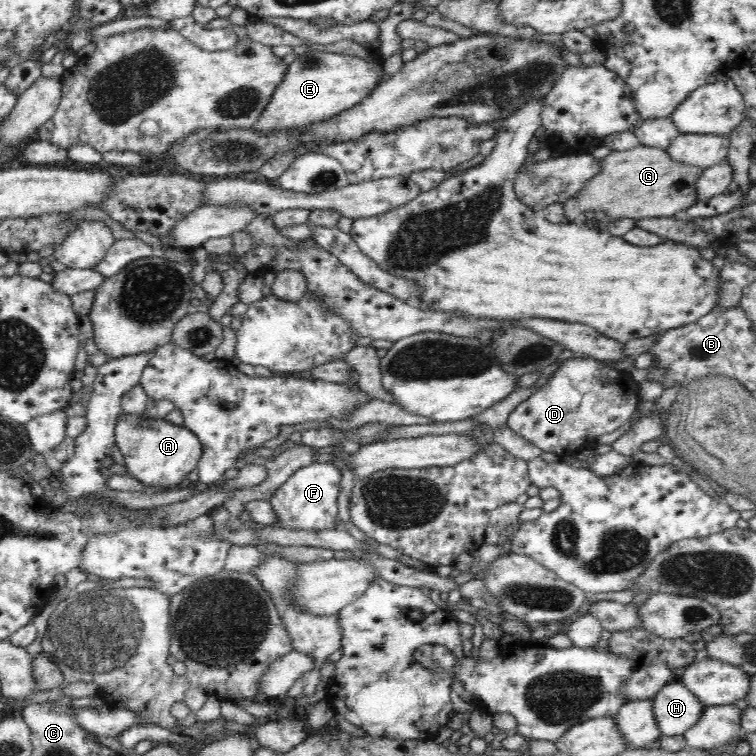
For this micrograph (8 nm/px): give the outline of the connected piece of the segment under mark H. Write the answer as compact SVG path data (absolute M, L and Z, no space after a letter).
M680 682L663 686L652 698L653 713L665 736L684 735L701 720L705 707L694 693Z

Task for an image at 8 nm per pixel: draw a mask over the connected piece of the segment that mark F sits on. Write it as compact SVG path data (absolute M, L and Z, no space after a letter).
M312 463L297 470L282 486L279 486L271 496L269 503L277 521L271 525L274 528L288 528L290 530L322 530L340 528L334 525L334 521L338 520L338 493L340 492L340 479L342 473L333 463Z

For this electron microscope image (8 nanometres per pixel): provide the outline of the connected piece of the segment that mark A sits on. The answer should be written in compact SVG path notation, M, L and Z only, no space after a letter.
M120 413L115 428L119 452L124 456L128 474L151 488L176 488L187 483L186 476L198 466L202 456L202 443L184 425L170 423L166 418L150 418L144 413Z

